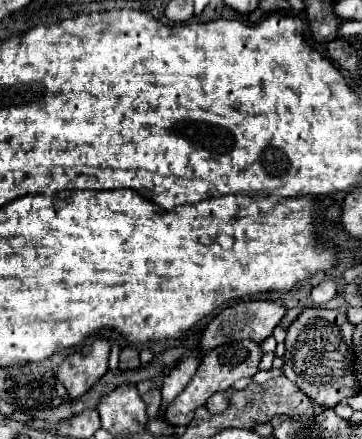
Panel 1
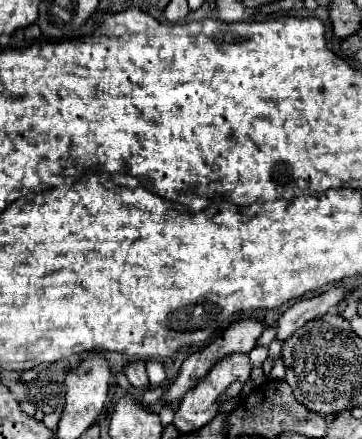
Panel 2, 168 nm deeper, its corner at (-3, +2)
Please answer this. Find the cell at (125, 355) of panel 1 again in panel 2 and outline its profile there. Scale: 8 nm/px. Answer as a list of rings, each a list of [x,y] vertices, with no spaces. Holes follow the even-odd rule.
[[[131,362],[125,368],[125,376],[133,384],[133,388],[147,388],[149,386],[147,372],[145,372],[145,362]]]

